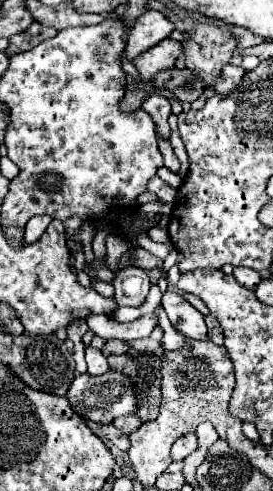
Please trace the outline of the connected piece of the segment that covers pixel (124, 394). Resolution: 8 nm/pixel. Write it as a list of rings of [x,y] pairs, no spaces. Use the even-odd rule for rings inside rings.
[[[107,371],[105,375],[97,375],[91,377],[87,373],[79,375],[73,381],[73,387],[67,393],[67,399],[73,407],[75,413],[79,413],[83,419],[95,421],[95,423],[111,423],[115,417],[119,415],[131,415],[137,413],[137,391],[135,391],[135,383],[121,371]]]

